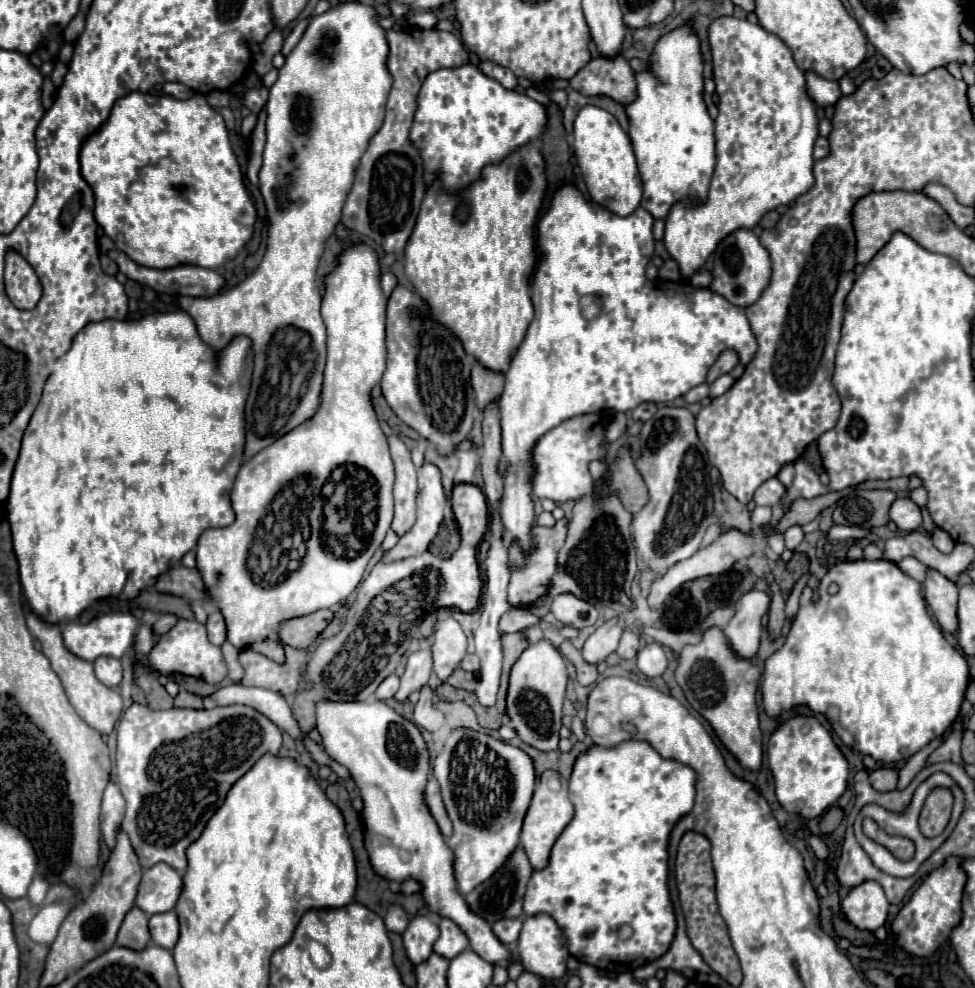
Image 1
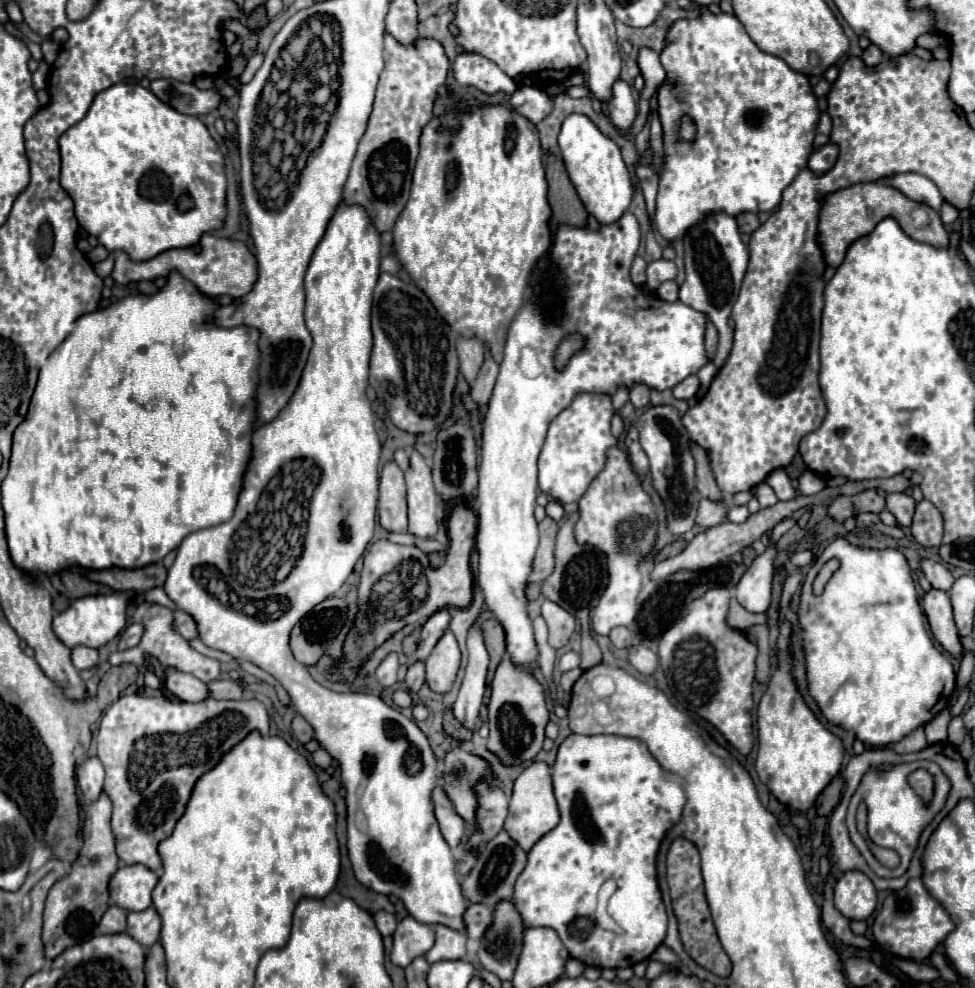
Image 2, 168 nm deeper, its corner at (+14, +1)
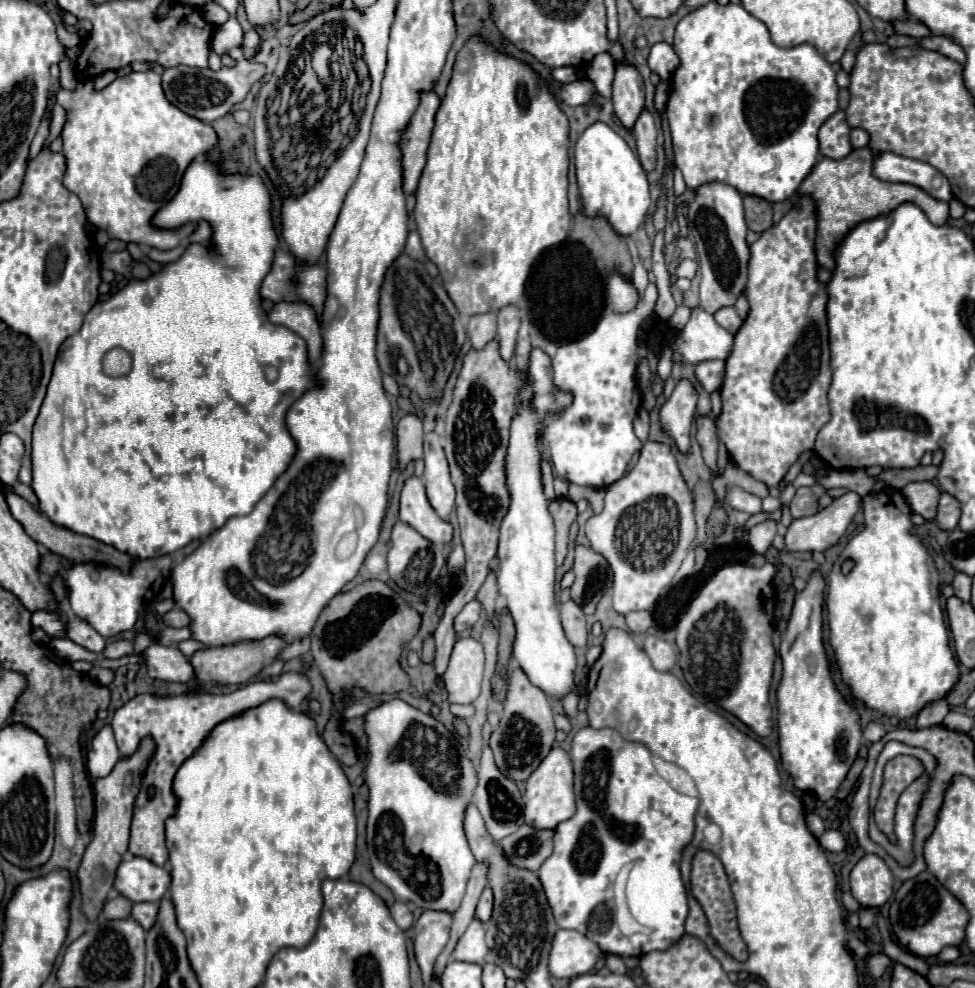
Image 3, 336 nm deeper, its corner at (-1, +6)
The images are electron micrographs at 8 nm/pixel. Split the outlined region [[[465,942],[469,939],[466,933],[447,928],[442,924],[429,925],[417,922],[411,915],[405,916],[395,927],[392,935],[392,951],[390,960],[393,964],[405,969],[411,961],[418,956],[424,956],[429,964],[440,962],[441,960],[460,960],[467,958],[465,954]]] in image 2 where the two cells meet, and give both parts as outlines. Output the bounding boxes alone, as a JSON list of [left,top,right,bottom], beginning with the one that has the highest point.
[[390,915,434,969],[424,924,469,964]]

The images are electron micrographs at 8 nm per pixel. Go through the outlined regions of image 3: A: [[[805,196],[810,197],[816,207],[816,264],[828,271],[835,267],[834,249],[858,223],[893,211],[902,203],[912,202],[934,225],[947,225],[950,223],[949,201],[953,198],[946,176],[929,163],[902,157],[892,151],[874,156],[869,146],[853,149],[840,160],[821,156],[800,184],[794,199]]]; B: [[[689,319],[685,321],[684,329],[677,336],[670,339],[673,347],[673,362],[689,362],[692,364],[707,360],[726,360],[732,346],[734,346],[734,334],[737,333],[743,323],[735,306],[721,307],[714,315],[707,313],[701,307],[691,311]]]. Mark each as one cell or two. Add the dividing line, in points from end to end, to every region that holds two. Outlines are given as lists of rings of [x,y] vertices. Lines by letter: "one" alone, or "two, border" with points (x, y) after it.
A: two, border (875, 156), (872, 161), (872, 172), (878, 178), (915, 184), (935, 198), (948, 202)
B: two, border (713, 315), (713, 318), (732, 335)

